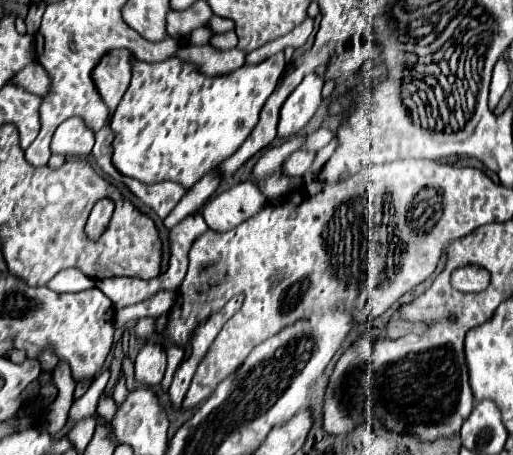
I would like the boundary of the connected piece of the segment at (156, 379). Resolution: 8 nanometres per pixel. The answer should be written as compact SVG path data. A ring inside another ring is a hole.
M147 343L135 359L135 379L151 387L157 385L164 377L165 367L167 367L165 349L157 343Z

